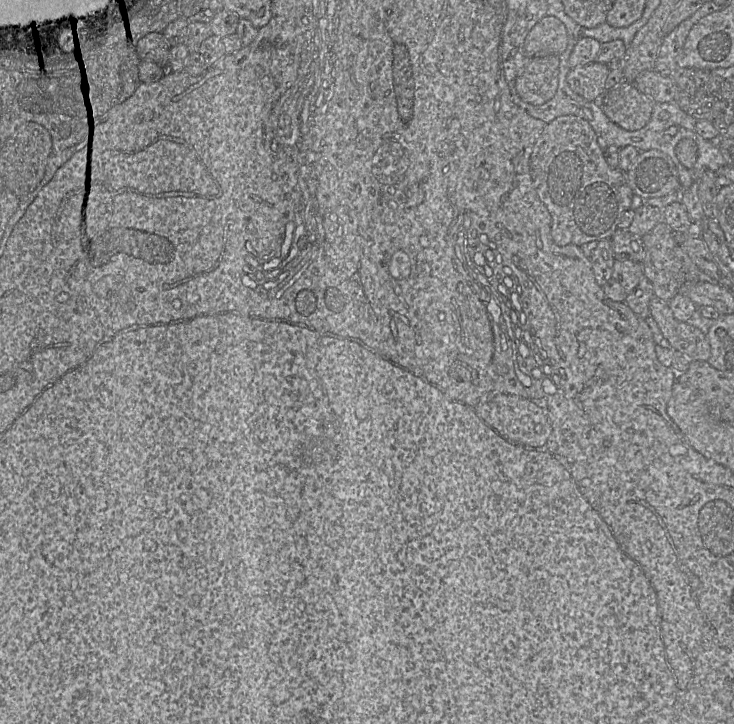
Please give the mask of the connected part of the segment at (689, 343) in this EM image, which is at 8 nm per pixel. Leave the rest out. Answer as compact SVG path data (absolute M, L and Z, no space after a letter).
M655 295L649 302L650 316L671 347L693 361L707 361L711 348L705 334L697 327L677 320L667 302Z

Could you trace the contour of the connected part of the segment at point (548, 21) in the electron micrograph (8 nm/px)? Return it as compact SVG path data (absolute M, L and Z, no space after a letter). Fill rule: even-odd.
M545 16L527 34L524 46L528 57L559 56L567 47L569 35L558 18Z

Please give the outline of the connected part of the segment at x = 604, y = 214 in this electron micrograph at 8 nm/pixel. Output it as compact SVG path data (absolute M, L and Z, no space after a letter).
M563 115L546 124L530 156L530 173L536 192L551 215L552 239L560 246L581 246L611 238L618 229L620 217L632 205L634 193L627 184L625 172L607 163L593 128L579 116Z

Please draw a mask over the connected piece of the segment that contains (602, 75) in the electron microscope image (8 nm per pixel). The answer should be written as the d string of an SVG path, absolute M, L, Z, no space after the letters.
M598 61L571 68L567 74L570 88L590 102L598 101L606 92L605 82L609 73L607 64Z

